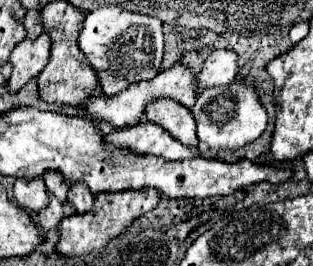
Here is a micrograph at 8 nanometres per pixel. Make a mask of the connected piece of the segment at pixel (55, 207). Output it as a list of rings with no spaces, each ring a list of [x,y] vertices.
[[[51,196],[51,202],[47,204],[47,208],[43,208],[43,212],[37,214],[37,222],[43,230],[49,230],[53,226],[57,226],[61,222],[61,218],[65,218],[65,214],[75,214],[75,208],[71,208],[71,204],[65,200],[57,200],[55,196]]]

